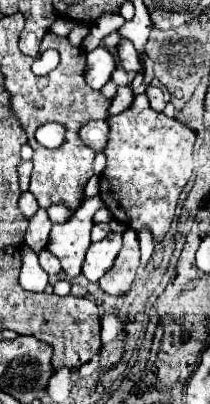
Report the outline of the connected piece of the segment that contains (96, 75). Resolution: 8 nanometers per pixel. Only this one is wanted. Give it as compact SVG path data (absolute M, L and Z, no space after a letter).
M98 46L96 50L86 54L86 82L90 88L100 90L108 80L112 70L116 68L114 56L110 50Z

